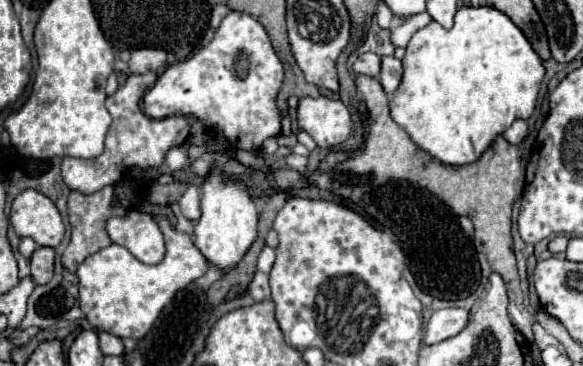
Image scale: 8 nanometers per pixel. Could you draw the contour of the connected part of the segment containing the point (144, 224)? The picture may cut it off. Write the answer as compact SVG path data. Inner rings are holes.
M129 211L125 217L107 221L107 231L113 243L129 249L141 263L155 265L165 255L163 233L151 215Z

